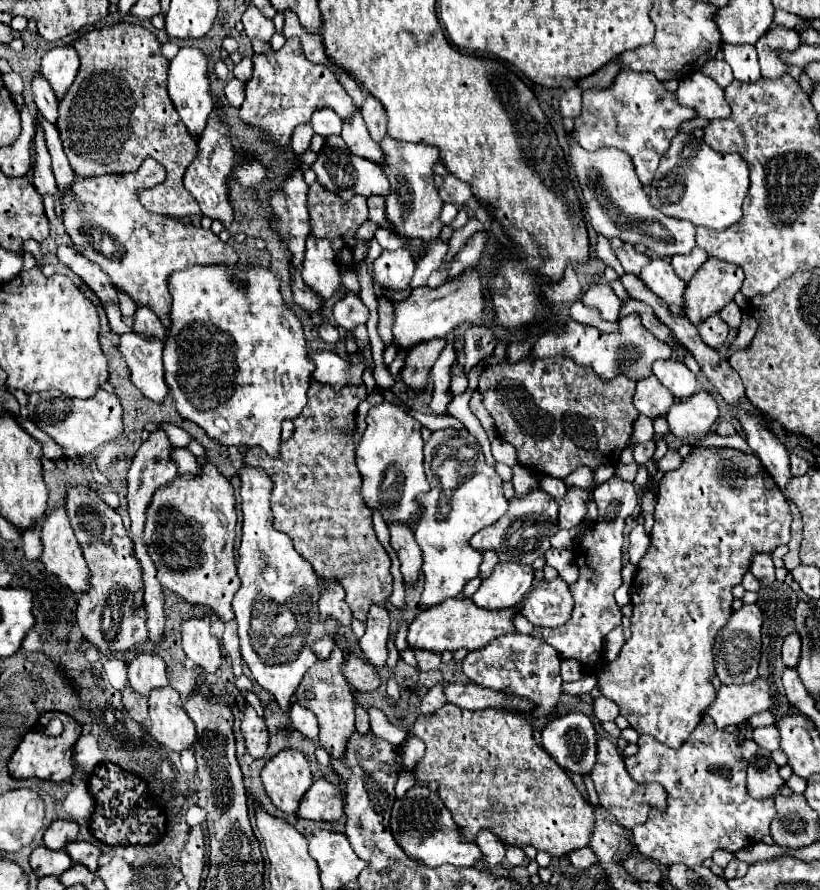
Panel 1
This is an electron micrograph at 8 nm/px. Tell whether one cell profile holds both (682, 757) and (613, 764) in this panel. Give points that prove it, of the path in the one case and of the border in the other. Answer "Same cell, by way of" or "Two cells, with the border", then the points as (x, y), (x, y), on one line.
Two cells, with the border (624, 759), (627, 772), (629, 772), (635, 782), (644, 785), (657, 783), (666, 790), (666, 807), (664, 809), (652, 809), (649, 816)

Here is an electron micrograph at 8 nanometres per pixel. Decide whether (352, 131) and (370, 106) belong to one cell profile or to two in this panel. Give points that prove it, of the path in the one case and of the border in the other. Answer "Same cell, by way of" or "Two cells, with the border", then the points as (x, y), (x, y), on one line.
Two cells, with the border (359, 112), (361, 113), (363, 120), (365, 121), (370, 137), (375, 142), (377, 142), (377, 144), (380, 144)

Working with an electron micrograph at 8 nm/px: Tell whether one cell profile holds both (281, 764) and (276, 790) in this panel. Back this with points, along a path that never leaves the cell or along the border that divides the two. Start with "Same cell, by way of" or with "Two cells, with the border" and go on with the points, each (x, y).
Same cell, by way of (278, 778)

